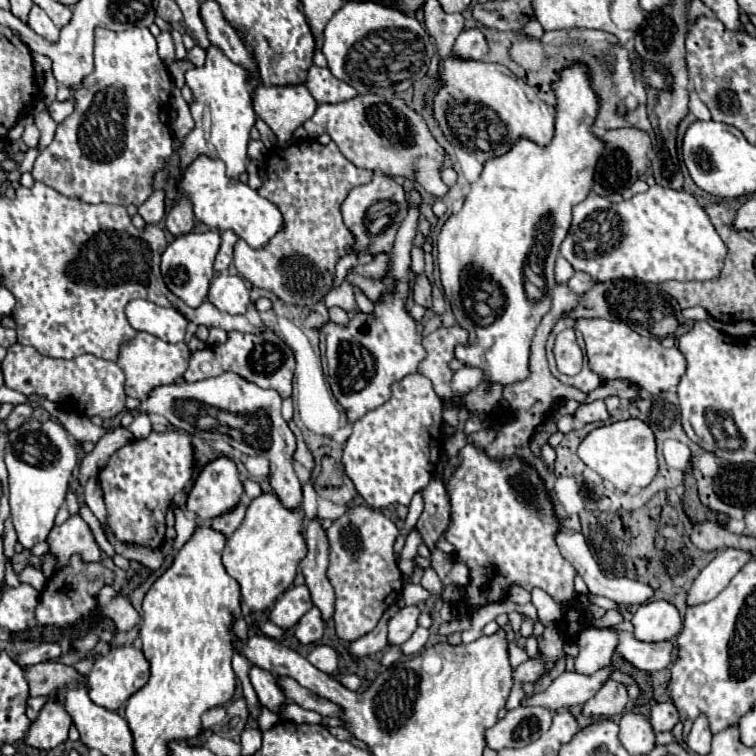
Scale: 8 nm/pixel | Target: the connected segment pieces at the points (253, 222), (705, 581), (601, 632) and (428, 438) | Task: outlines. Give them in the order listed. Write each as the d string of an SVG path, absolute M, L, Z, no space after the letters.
M199 157L183 173L183 179L177 181L177 187L191 197L193 211L197 219L209 229L231 229L253 249L263 249L285 225L281 211L253 191L249 185L235 181L225 175L225 163L219 159Z
M723 549L717 553L717 557L699 573L699 577L693 581L689 593L687 593L687 607L695 607L701 603L711 601L713 597L723 591L733 575L749 561L753 559L749 553L729 553L729 549Z
M587 627L579 639L579 653L575 657L573 671L581 675L593 675L601 667L611 663L611 655L615 653L617 635L613 629L595 629Z
M413 373L393 383L391 399L353 423L353 433L343 449L343 469L357 493L375 509L393 503L409 507L413 495L423 491L433 477L443 443L443 401L427 377Z

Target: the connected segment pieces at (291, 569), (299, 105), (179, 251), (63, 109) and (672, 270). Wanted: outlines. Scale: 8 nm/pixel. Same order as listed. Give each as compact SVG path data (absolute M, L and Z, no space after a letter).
M263 493L251 501L243 523L227 539L223 565L241 587L241 603L245 603L253 613L269 609L277 597L293 585L297 565L307 553L301 525L301 509L285 509L273 493Z
M259 85L253 89L251 97L255 115L271 127L277 137L277 147L281 149L293 145L293 131L301 127L317 109L315 99L305 85Z
M217 231L187 233L187 235L177 237L163 253L161 275L163 275L167 289L179 299L183 299L193 309L197 309L207 299L209 283L213 279L213 261L219 251L219 245L221 245L221 237Z
M53 101L53 103L47 107L47 111L49 111L49 115L53 117L53 121L55 121L55 123L63 121L63 119L65 119L65 117L71 113L71 109L73 109L71 101L63 101L63 103Z
M649 187L645 193L637 193L627 201L615 205L619 219L623 221L623 237L619 247L613 251L601 253L599 257L578 257L575 255L575 227L581 225L596 210L611 209L609 199L591 193L583 203L573 209L572 227L561 243L561 255L573 265L575 271L589 273L595 281L611 279L637 279L647 283L663 283L669 279L675 281L707 281L719 275L725 259L725 245L715 233L707 213L695 201L693 195L685 191L675 191L667 187Z

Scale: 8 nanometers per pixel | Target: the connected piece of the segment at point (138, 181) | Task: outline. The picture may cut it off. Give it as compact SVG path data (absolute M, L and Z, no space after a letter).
M135 27L135 29L127 29L123 33L115 33L115 31L109 31L109 29L97 29L95 31L95 69L93 73L89 73L79 87L71 87L71 99L75 103L75 109L73 113L57 125L57 131L55 131L55 139L51 141L51 145L47 145L39 157L35 159L35 165L33 165L33 177L49 187L53 187L55 191L59 191L61 195L65 197L77 197L85 203L115 203L115 205L123 205L123 207L129 207L131 203L133 205L141 205L147 201L147 197L153 193L153 177L157 171L165 169L167 163L169 163L169 157L173 153L173 137L171 137L171 129L169 129L169 119L167 119L167 113L169 113L169 95L171 95L171 77L167 73L167 67L163 65L163 61L159 59L157 55L157 43L155 43L155 37L151 35L151 31L147 27Z

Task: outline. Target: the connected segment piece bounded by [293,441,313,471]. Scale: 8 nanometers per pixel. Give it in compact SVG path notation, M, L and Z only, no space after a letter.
M297 441L297 449L295 449L295 455L293 455L299 463L303 463L309 471L313 469L313 455L309 453L309 449L307 449L307 445L303 443L303 441Z

